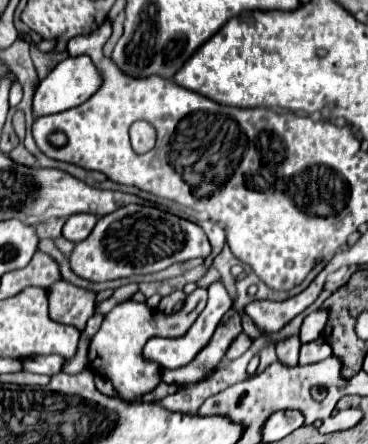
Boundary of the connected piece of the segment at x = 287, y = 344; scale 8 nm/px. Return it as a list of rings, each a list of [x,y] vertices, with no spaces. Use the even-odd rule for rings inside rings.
[[[287,336],[287,338],[279,340],[279,342],[275,342],[279,362],[281,362],[281,364],[289,364],[289,366],[295,366],[295,364],[297,364],[299,346],[301,346],[299,336]]]

